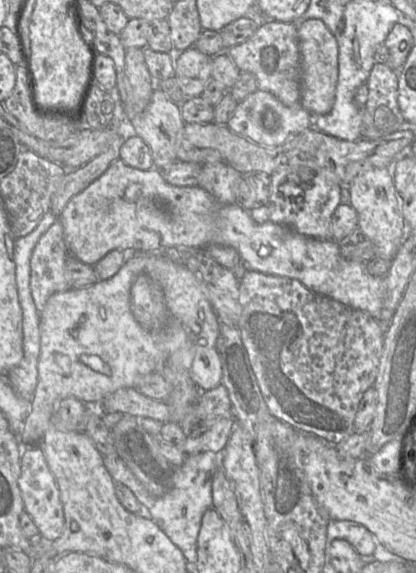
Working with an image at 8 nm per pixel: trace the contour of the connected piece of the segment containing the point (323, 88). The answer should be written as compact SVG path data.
M307 19L298 25L301 55L300 104L314 117L327 115L335 103L338 82L338 43L335 36L320 19Z

